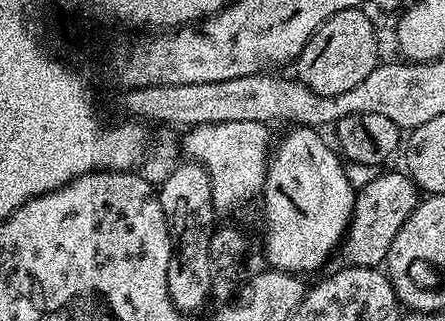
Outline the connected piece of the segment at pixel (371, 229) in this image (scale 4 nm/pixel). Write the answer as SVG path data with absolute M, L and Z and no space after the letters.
M391 170L388 174L376 173L369 184L358 187L355 203L351 209L351 223L343 235L341 255L343 262L349 266L382 267L387 261L387 253L393 244L393 236L401 232L401 224L409 220L415 207L421 201L421 191L415 182L406 174Z

